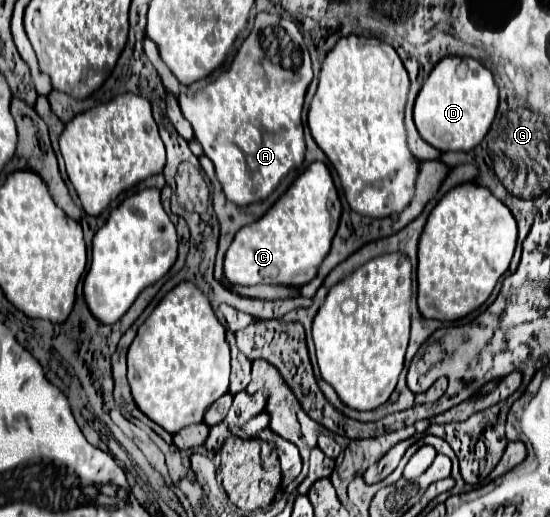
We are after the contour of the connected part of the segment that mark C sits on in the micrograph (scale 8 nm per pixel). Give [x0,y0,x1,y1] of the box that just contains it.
[224,161,340,287]

